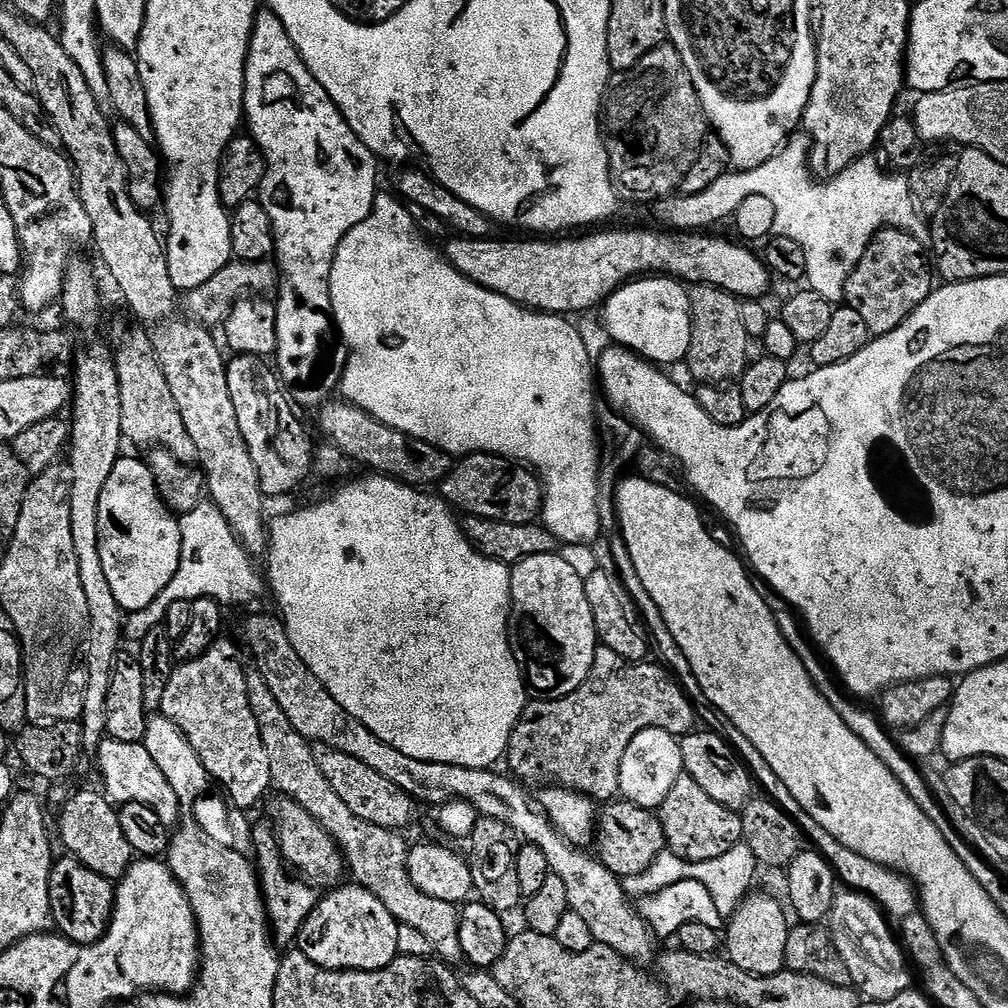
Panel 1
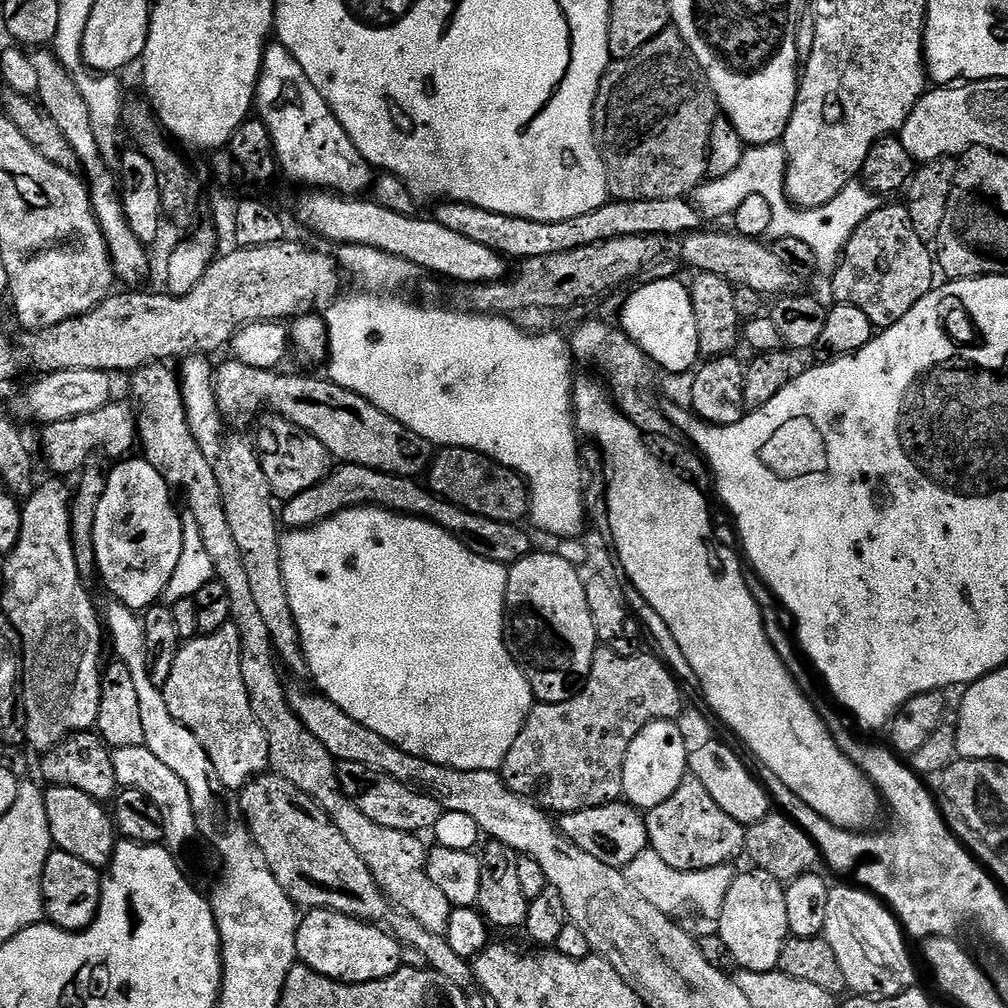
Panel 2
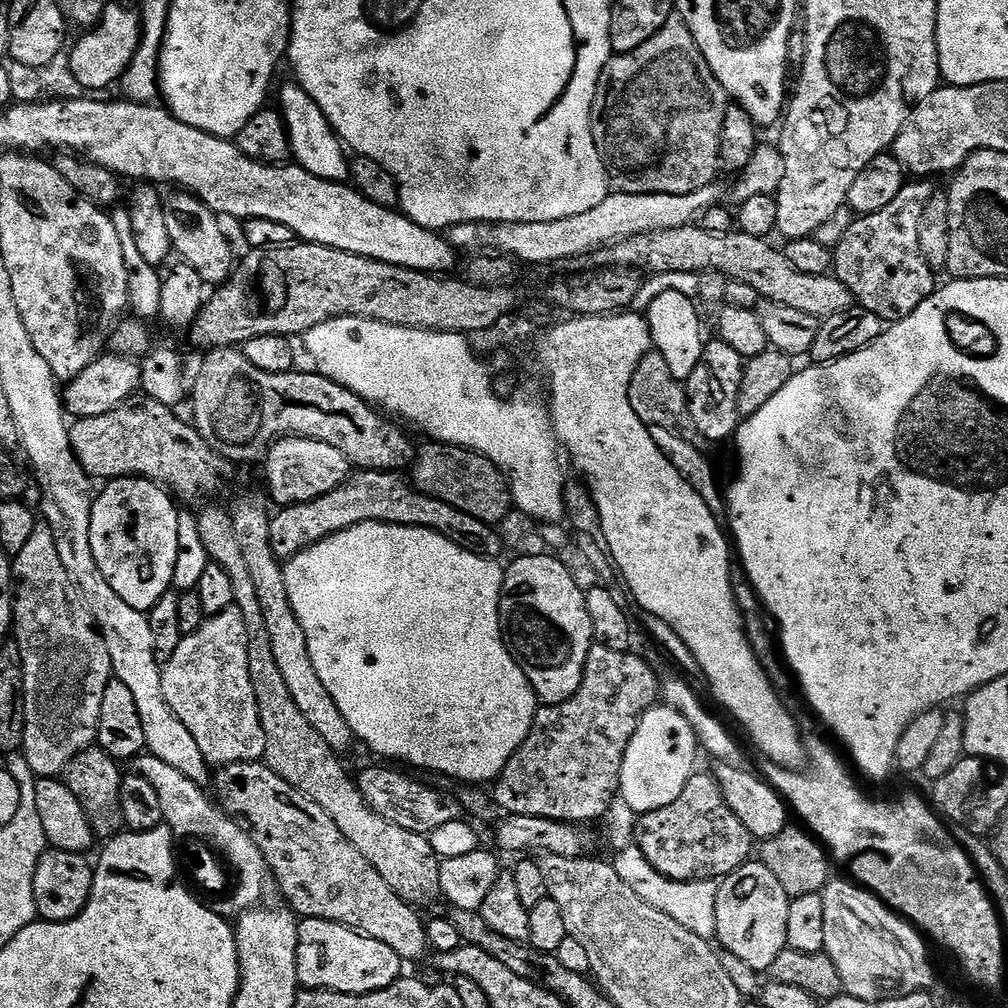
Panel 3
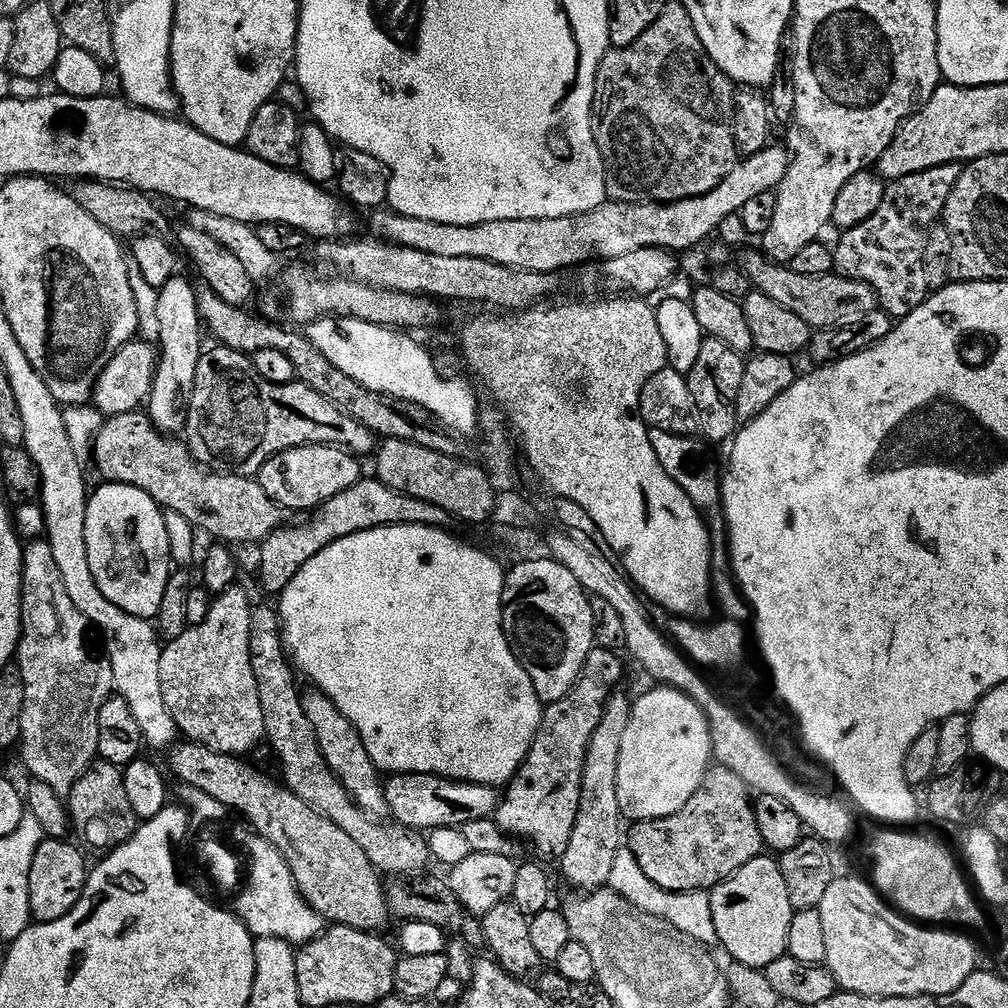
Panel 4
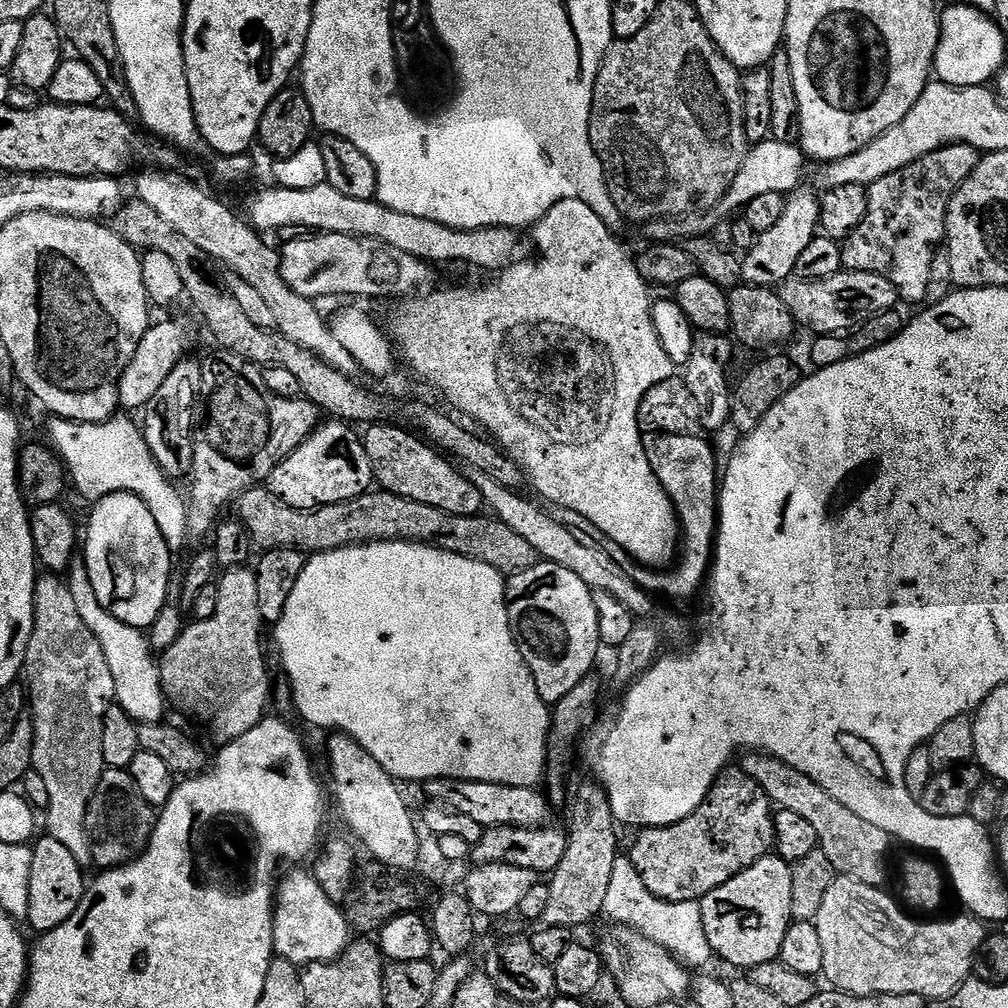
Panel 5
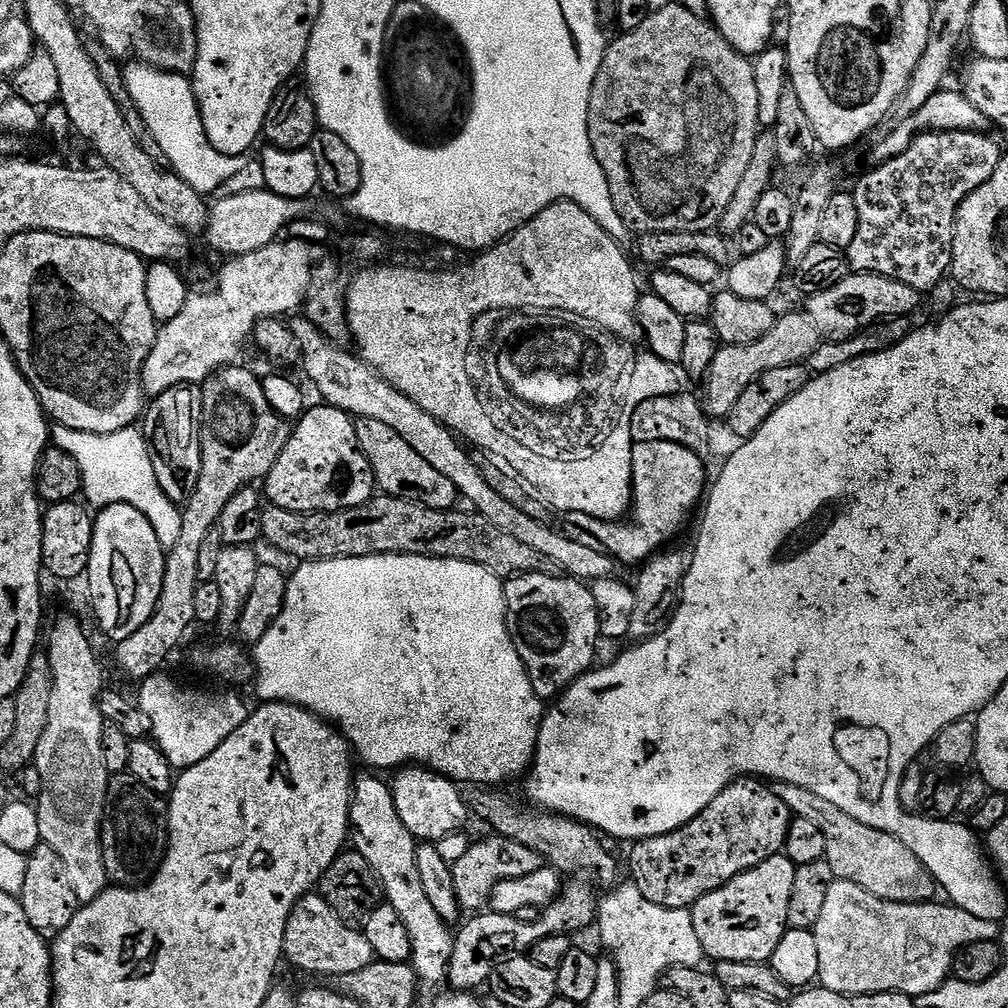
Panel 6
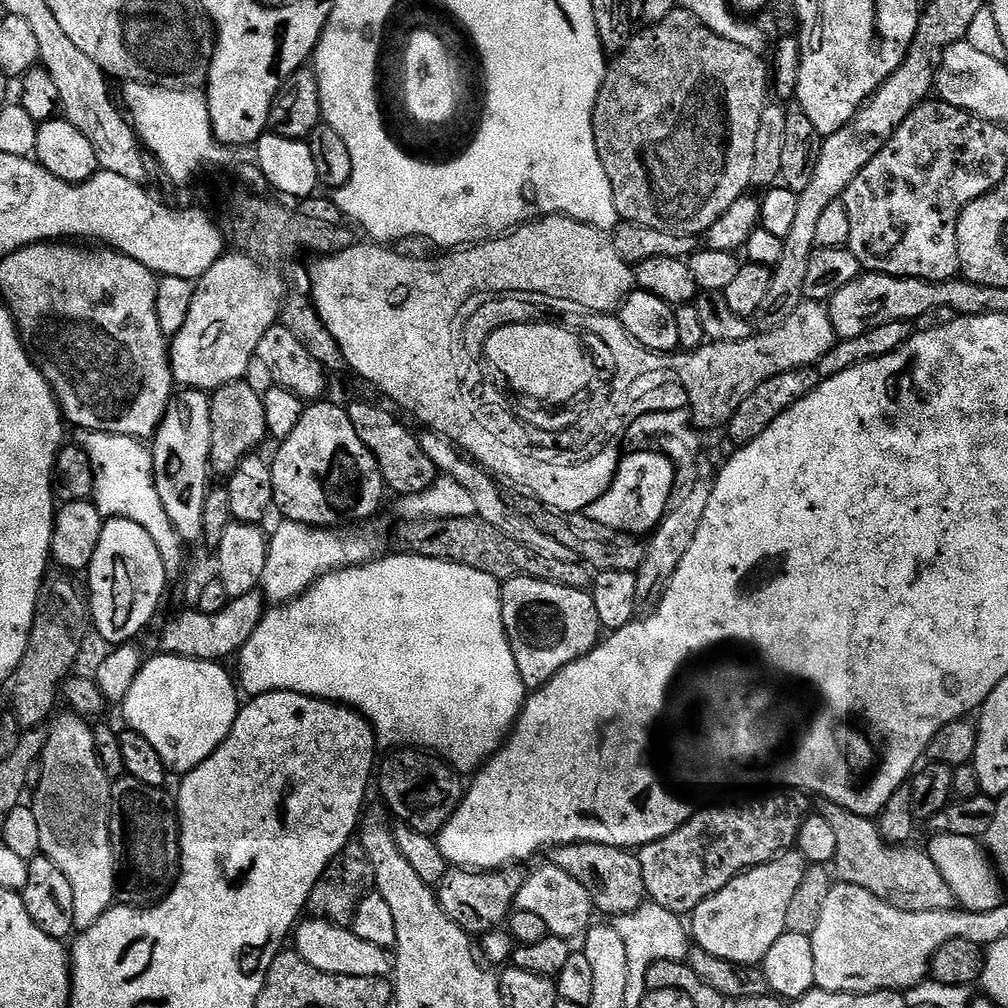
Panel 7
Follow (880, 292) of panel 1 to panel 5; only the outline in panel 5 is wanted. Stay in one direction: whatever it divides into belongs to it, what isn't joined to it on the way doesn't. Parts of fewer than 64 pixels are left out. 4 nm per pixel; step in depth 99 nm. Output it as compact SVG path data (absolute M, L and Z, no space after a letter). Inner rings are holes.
M947 144L944 148L926 154L912 163L911 168L903 168L894 174L886 174L886 178L878 178L878 182L867 185L868 213L858 226L843 241L844 268L849 272L869 272L886 278L894 287L896 295L908 304L923 305L928 299L926 286L930 282L930 266L934 266L934 258L941 251L946 237L946 214L952 195L959 190L962 182L970 178L974 166L978 166L981 153L968 144Z

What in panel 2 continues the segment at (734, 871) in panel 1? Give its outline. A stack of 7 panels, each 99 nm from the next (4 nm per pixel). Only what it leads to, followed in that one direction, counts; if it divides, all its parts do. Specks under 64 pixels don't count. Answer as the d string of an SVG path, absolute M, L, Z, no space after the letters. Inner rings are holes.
M649 850L634 858L634 862L630 862L627 868L623 869L623 874L630 886L634 886L634 890L638 890L638 894L642 894L642 898L646 898L650 906L662 910L662 914L675 917L676 912L682 911L683 908L697 908L706 919L716 922L722 914L726 890L730 890L734 872L726 864L693 872L674 870L674 866L666 866L666 862L662 862L656 852Z

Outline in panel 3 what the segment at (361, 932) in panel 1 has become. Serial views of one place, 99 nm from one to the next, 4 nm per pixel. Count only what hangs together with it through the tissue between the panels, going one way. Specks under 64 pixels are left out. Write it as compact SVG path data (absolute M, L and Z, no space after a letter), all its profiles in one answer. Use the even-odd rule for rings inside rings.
M304 918L297 923L298 946L296 947L296 969L301 989L321 988L342 994L370 994L390 986L401 979L402 961L386 942L364 936L353 928L342 926L322 918Z

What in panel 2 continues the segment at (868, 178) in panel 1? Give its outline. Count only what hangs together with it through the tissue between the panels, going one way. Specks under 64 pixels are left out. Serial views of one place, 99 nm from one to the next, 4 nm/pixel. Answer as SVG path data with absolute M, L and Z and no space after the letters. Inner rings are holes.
M783 143L763 144L752 146L745 151L744 157L737 167L724 178L705 179L696 191L691 193L690 199L701 214L709 221L731 217L733 212L742 206L745 198L750 194L762 194L766 202L770 202L770 211L774 218L770 222L768 236L773 241L789 236L806 242L810 250L814 250L814 262L821 273L831 274L840 265L844 255L844 248L862 222L878 206L878 200L873 193L864 187L863 183L853 182L843 188L836 197L821 208L797 208L784 192L784 175L788 165L788 155L784 153Z

